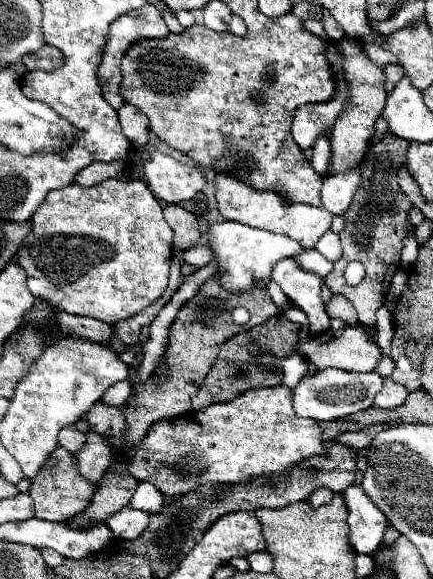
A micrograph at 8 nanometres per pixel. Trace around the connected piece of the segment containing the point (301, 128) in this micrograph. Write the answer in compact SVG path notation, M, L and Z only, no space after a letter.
M327 44L327 58L339 70L337 72L337 78L339 78L337 96L331 102L325 102L325 104L307 104L307 106L301 106L301 108L307 108L307 116L297 116L295 122L293 122L293 126L291 126L293 140L295 140L295 144L301 150L311 148L323 130L333 128L335 118L341 114L343 104L347 100L347 86L345 86L345 80L343 80L341 56L337 54L337 50L331 44Z

